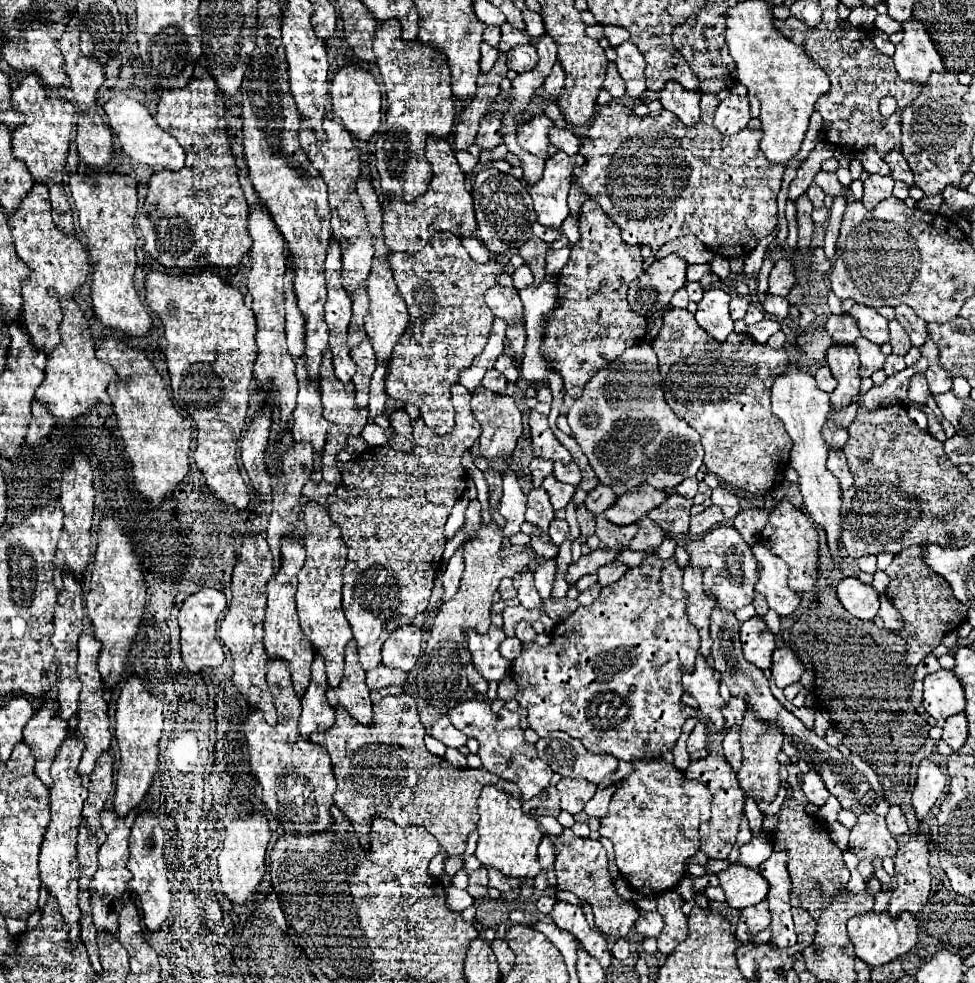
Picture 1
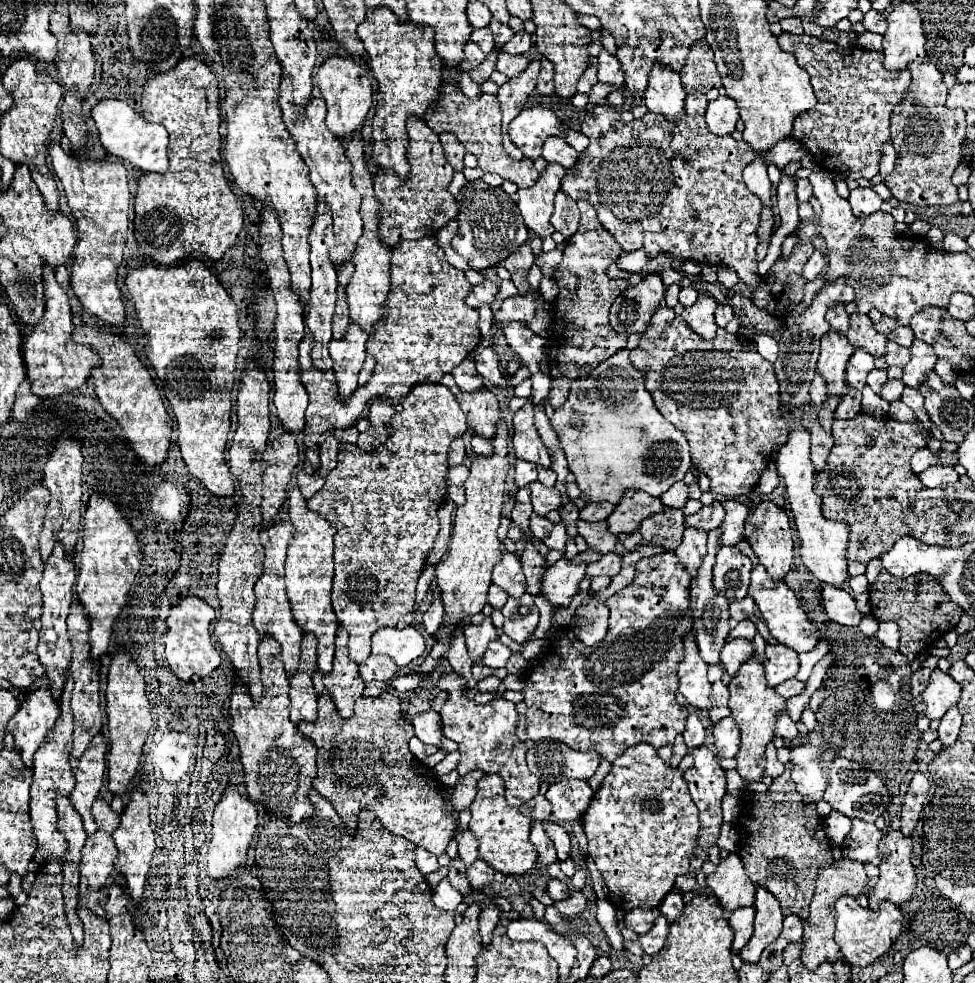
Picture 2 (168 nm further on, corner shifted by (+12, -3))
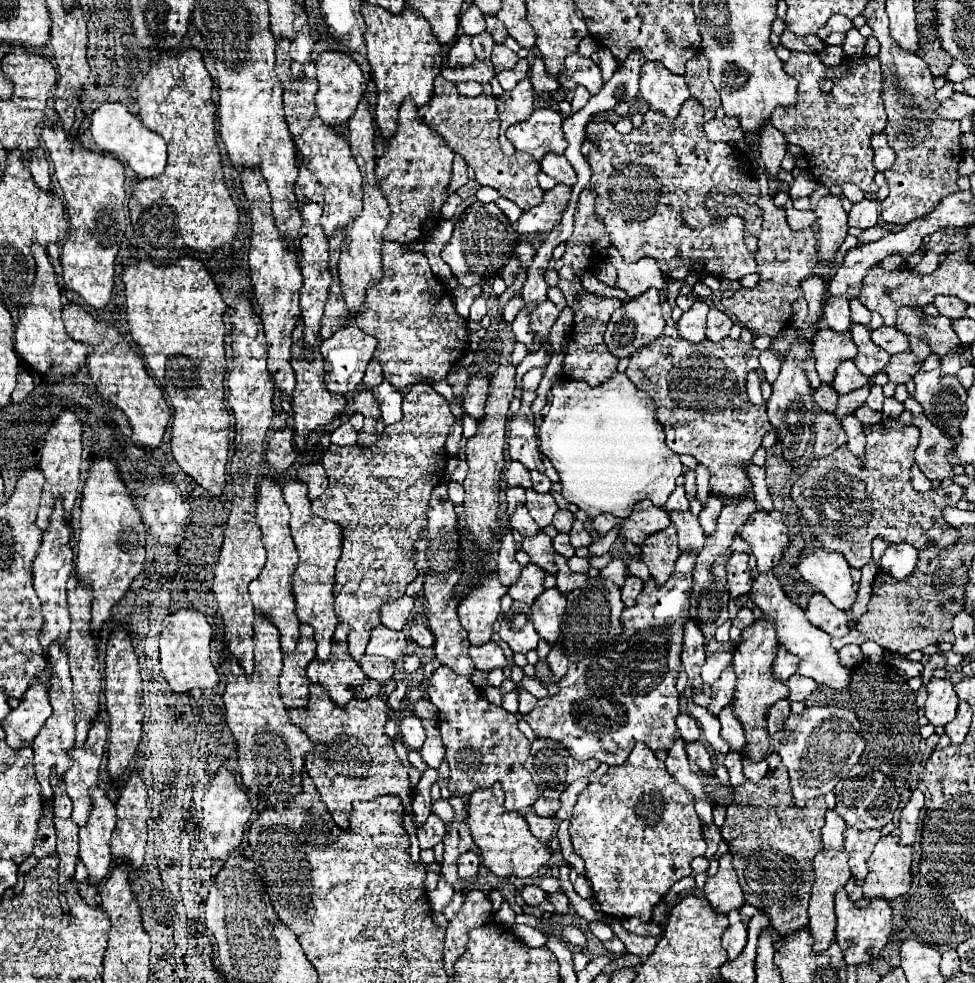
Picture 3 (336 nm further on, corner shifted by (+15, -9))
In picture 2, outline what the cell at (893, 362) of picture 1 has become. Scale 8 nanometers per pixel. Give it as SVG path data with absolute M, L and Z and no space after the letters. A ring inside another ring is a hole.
M873 370L873 372L869 372L869 376L867 376L867 386L869 386L875 394L881 392L881 388L883 388L885 382L887 382L887 372L885 372L885 370Z

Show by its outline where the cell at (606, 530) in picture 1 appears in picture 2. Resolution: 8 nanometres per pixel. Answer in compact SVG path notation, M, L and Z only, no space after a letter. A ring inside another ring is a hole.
M579 520L577 522L577 532L589 544L589 548L599 550L601 554L609 554L609 552L615 550L617 536L609 532L607 522L585 522L585 520Z

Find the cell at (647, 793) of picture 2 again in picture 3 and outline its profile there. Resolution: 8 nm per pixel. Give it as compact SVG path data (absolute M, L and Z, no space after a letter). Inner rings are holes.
M636 744L624 764L610 766L598 782L588 784L588 788L578 796L570 820L570 836L574 852L586 862L584 874L592 884L600 910L620 920L638 916L642 922L648 922L654 906L666 896L674 882L692 872L692 858L704 856L706 852L702 822L694 812L694 796L672 778L664 762L658 760L646 744Z

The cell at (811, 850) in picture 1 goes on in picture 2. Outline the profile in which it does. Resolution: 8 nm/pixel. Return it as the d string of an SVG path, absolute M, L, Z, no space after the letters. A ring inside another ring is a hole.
M785 768L763 794L745 794L735 830L739 834L739 856L751 882L769 890L781 902L785 916L795 914L807 920L817 872L831 864L833 856L821 816L817 814L817 804L805 804L801 800L789 774L791 770Z

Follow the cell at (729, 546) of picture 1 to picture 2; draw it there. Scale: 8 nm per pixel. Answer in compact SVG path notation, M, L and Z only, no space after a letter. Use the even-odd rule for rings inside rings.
M721 546L713 568L713 586L725 592L727 600L743 600L749 588L749 572L753 564L735 546Z

